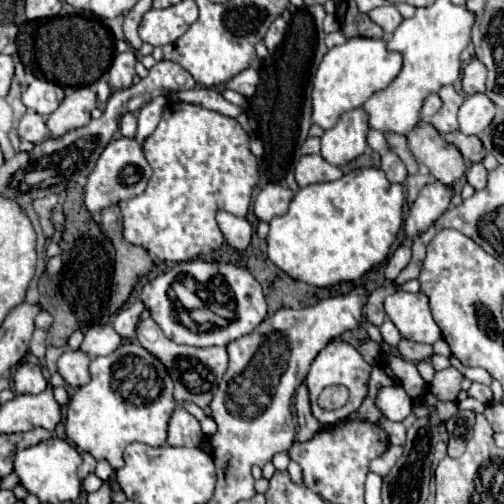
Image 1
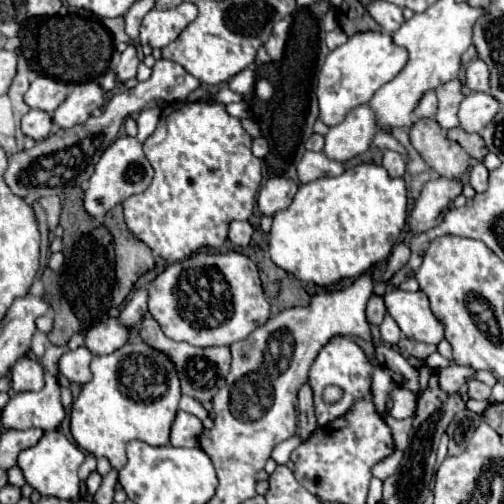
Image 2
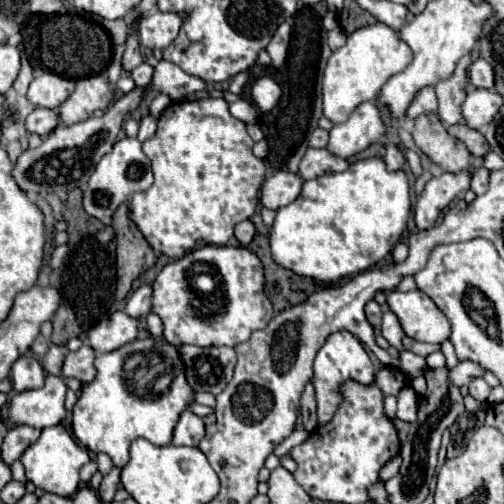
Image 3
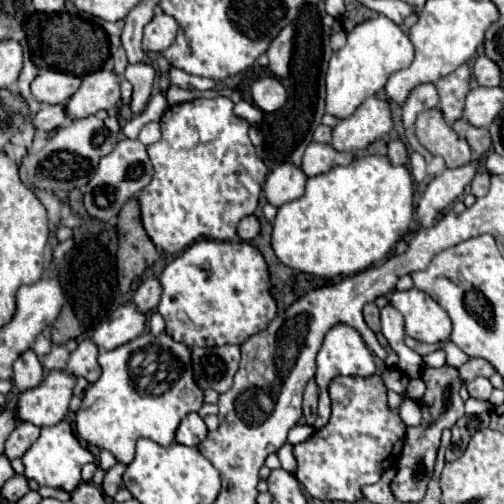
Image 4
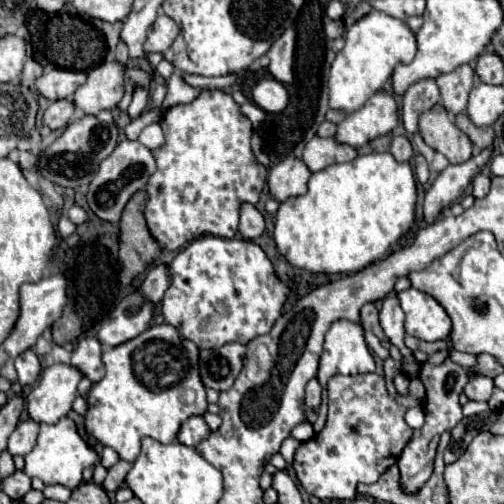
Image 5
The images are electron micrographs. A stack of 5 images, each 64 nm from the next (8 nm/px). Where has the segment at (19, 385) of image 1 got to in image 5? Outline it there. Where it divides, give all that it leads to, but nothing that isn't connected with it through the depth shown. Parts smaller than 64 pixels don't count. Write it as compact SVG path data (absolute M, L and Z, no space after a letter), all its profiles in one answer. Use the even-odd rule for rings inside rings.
M26 350L16 358L16 372L18 372L18 384L22 388L36 384L36 380L42 374L42 366L40 366L40 360L34 354L34 350Z

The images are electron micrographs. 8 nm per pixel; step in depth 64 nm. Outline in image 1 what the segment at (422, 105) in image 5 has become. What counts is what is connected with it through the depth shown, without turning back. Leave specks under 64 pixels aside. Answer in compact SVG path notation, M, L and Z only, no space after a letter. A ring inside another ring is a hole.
M438 94L428 96L428 100L424 102L424 108L422 108L422 120L432 118L440 108L442 108L442 100L440 100L440 96L438 96Z

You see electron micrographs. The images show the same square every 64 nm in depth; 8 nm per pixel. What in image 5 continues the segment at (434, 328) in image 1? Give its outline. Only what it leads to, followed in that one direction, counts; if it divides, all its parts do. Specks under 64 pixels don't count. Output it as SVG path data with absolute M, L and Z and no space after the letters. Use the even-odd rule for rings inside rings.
M408 288L404 292L398 292L396 296L406 314L406 334L426 342L448 338L452 330L450 316L432 296L416 288Z

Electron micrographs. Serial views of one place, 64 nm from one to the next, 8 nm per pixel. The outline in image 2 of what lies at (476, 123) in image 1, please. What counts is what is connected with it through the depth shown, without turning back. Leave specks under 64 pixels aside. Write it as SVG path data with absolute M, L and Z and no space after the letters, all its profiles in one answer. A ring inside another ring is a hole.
M470 92L458 110L458 120L460 120L460 128L464 132L480 132L486 124L490 124L490 120L496 116L498 112L498 104L496 100L492 100L490 94L484 92Z

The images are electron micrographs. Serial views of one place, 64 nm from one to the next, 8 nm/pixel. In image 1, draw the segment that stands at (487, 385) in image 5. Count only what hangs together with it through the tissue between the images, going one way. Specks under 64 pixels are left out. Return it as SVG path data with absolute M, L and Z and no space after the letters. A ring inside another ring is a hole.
M474 382L474 384L470 386L470 390L468 390L468 396L480 400L482 404L490 404L490 402L492 402L492 390L490 390L488 386L484 386L484 384L476 384L476 382Z

